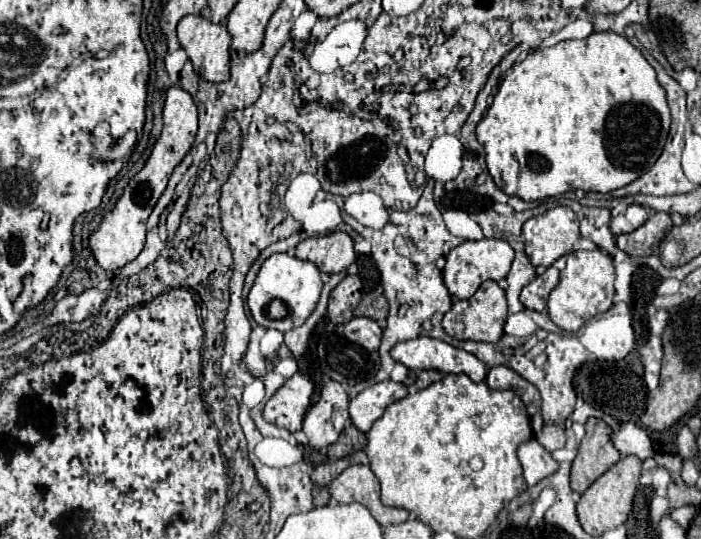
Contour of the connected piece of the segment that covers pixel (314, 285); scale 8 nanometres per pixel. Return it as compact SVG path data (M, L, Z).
M275 253L261 265L257 279L249 291L247 305L257 325L285 333L293 327L303 325L305 319L313 313L321 295L321 287L323 287L321 273L313 263L301 261L287 253Z

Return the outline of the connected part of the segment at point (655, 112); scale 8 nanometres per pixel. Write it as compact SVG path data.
M591 33L587 39L571 39L571 41L563 41L563 43L557 43L553 47L547 47L547 49L529 51L523 61L517 61L511 67L511 71L505 75L505 79L501 81L493 105L487 109L487 113L479 121L477 139L485 147L487 169L491 173L495 185L509 197L515 195L523 201L539 201L539 199L557 197L557 195L563 195L563 193L575 191L575 189L609 193L609 191L615 191L619 187L625 187L625 185L633 183L643 173L647 173L647 169L651 169L651 165L659 159L659 155L663 151L663 145L667 141L669 121L671 121L669 119L669 107L667 107L667 101L665 101L663 87L659 85L659 81L655 77L655 71L647 63L647 59L643 57L643 53L637 47L633 47L623 35Z

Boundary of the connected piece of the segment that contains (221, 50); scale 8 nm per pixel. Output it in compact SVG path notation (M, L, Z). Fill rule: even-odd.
M187 15L179 21L177 25L177 37L185 53L189 55L195 73L203 77L205 81L221 83L227 81L229 77L229 45L231 45L231 35L223 23L211 23L201 15Z

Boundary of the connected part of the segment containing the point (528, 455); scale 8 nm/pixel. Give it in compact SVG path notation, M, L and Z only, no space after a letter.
M531 437L529 441L521 443L517 447L517 457L521 461L521 467L523 467L523 477L525 477L525 483L531 487L535 485L537 481L541 481L543 477L551 475L557 471L557 463L553 461L551 453L547 449L543 449L535 437Z

